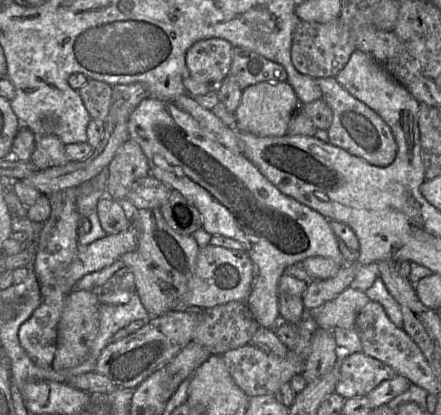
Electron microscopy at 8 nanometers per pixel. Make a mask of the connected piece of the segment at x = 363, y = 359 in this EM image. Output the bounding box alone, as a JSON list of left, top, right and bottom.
[335,351,397,399]

